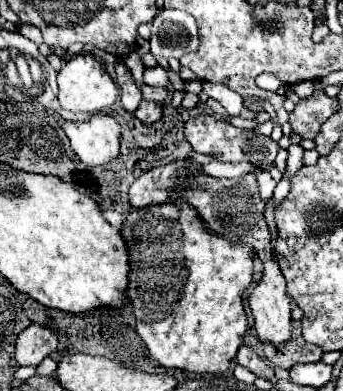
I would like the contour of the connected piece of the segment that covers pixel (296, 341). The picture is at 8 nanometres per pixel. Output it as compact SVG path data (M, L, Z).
M291 320L291 338L279 346L271 342L263 342L265 358L279 368L291 368L293 364L317 362L323 355L322 349L314 344L309 344L301 336L301 322Z

